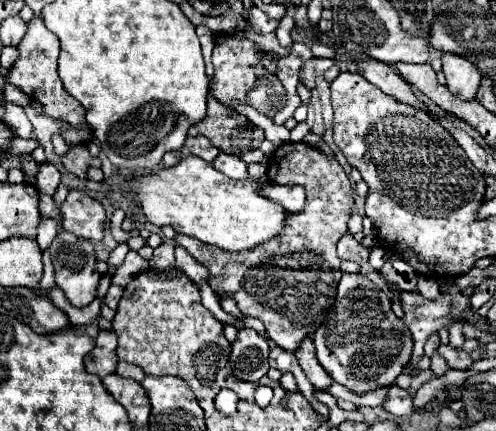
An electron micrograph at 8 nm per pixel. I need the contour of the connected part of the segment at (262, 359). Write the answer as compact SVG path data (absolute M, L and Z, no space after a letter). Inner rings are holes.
M254 329L238 331L236 341L230 347L230 367L236 379L260 381L270 369L268 351L268 343Z

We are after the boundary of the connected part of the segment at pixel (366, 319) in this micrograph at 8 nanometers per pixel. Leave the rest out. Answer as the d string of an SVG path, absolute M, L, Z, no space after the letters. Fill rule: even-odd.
M362 273L342 275L336 301L312 339L320 365L336 383L354 393L390 387L412 355L408 327L392 313L388 295Z

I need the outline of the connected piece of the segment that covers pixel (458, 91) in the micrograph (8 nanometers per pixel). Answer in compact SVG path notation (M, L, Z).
M452 53L442 55L442 71L446 75L446 87L452 95L456 95L460 101L472 101L476 99L478 87L480 87L480 71L464 57L456 57Z

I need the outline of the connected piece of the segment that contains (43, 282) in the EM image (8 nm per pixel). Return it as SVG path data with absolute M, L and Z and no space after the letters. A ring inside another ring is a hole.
M44 251L44 275L38 283L38 289L48 293L54 287L56 287L56 283L54 283L54 267L52 267L52 261L50 261L50 251Z

